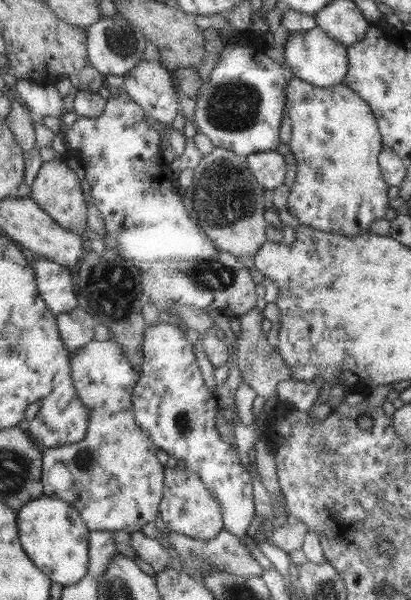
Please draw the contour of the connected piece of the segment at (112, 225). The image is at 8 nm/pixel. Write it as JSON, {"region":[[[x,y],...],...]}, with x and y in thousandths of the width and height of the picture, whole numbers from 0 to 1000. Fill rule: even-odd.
{"region":[[[304,150],[275,152],[273,158],[260,167],[258,182],[251,185],[251,190],[243,195],[214,197],[214,195],[192,195],[185,192],[173,192],[158,205],[158,213],[163,220],[156,232],[165,235],[165,247],[195,252],[195,268],[207,278],[209,285],[209,300],[217,303],[221,325],[231,345],[238,348],[251,368],[255,370],[258,393],[246,395],[255,402],[258,415],[273,415],[282,422],[292,423],[297,428],[304,428],[309,433],[316,433],[331,445],[338,445],[345,455],[345,472],[348,488],[355,500],[372,503],[394,520],[414,522],[433,532],[438,532],[438,543],[450,548],[445,542],[445,532],[440,525],[421,515],[423,510],[467,510],[489,517],[501,518],[501,515],[526,515],[540,525],[555,530],[579,528],[589,522],[608,518],[623,505],[623,492],[618,492],[618,472],[608,465],[608,455],[599,445],[584,445],[584,435],[574,432],[574,427],[557,418],[545,418],[528,412],[528,407],[521,405],[518,398],[511,398],[509,392],[501,392],[501,387],[470,367],[467,360],[457,353],[457,340],[453,338],[448,328],[438,328],[428,322],[428,308],[394,308],[394,295],[380,295],[380,292],[394,292],[389,285],[389,272],[384,272],[384,252],[394,252],[394,228],[380,215],[370,215],[360,205],[355,205],[355,183],[326,168],[316,157]]]}

